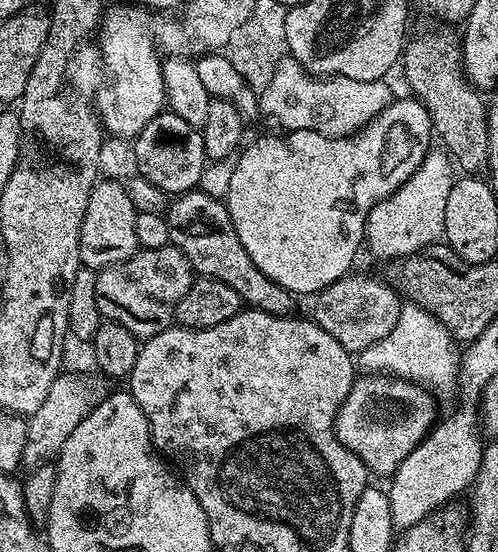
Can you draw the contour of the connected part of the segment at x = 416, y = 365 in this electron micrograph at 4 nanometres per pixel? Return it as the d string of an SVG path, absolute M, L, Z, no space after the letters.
M408 303L401 308L398 315L398 323L394 323L394 331L390 331L390 335L386 335L386 339L374 343L374 347L364 349L358 355L358 365L365 374L391 375L393 377L411 379L416 384L423 385L439 394L438 392L444 393L447 389L455 390L457 388L458 349L456 353L456 348L458 348L458 345L452 334L448 332L448 328L433 313L428 312L427 309L420 308L418 305Z

